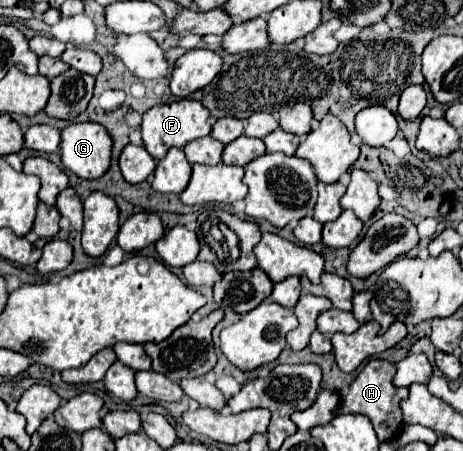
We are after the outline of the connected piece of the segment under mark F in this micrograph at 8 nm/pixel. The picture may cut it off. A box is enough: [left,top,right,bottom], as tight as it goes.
[141,98,211,160]

